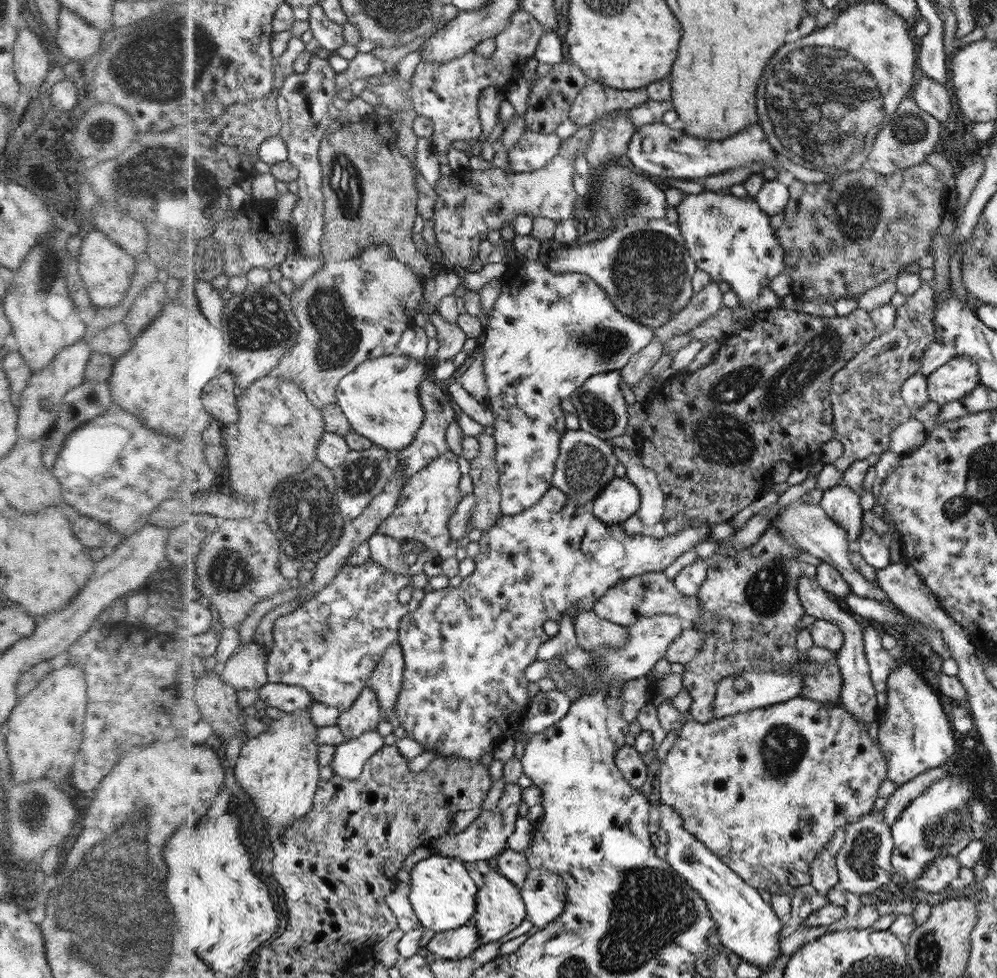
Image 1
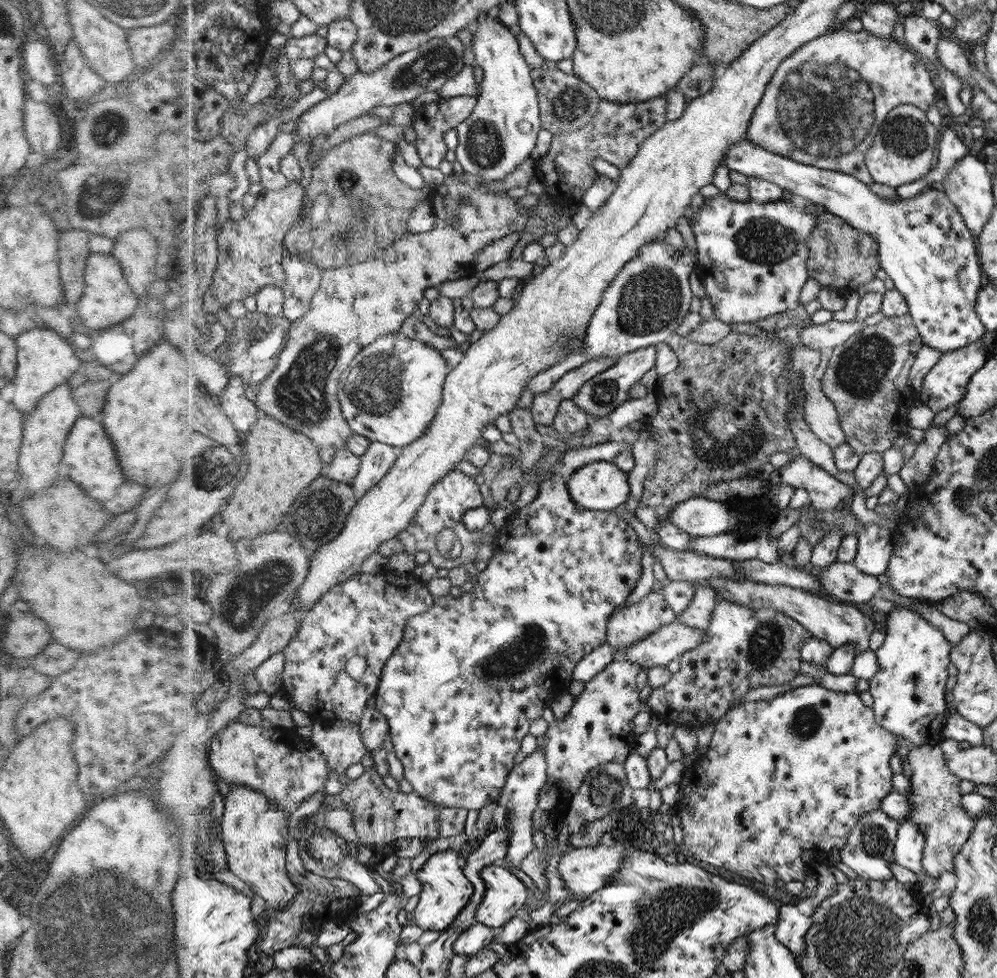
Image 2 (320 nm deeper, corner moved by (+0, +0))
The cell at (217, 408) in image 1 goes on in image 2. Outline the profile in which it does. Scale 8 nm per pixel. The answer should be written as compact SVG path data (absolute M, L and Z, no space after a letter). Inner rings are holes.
M241 377L229 378L226 382L226 387L219 394L223 411L230 416L242 434L249 432L259 418L257 402L248 398L247 384Z

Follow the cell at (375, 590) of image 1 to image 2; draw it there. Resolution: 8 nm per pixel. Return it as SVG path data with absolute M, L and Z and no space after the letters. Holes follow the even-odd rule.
M385 570L378 574L370 573L359 573L355 575L352 580L348 582L343 582L338 586L332 588L329 593L324 596L324 598L310 611L310 615L306 617L301 623L301 629L299 633L292 639L290 646L286 648L285 655L287 656L287 663L284 673L284 689L283 691L296 702L296 707L300 710L306 711L310 714L318 714L318 716L325 721L353 721L360 723L363 719L364 713L367 711L370 699L374 697L379 691L379 686L381 680L383 679L383 674L385 668L387 667L388 661L395 655L395 652L401 647L403 643L404 636L406 634L406 627L408 626L409 620L422 615L430 611L430 608L434 606L435 598L432 596L432 591L430 590L428 582L424 582L416 576L408 573L399 573L395 571ZM356 656L362 656L366 659L367 667L365 669L364 675L360 680L352 678L352 674L348 672L348 664L356 658Z

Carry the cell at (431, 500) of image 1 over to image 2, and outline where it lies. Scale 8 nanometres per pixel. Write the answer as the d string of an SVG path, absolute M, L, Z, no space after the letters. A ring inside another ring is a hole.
M455 470L444 477L440 483L436 483L432 487L431 495L428 497L424 506L420 509L418 515L416 515L415 521L412 526L400 533L400 537L405 544L405 550L408 553L418 554L418 552L429 552L431 555L431 562L436 568L451 568L464 566L468 562L473 564L477 561L476 556L478 556L479 540L484 536L482 531L472 531L468 530L462 522L462 516L466 510L470 508L478 508L483 506L483 496L480 492L480 487L476 484L474 478L464 475L462 472ZM444 528L452 528L457 534L460 542L462 544L461 555L454 560L446 560L444 557L440 556L438 550L436 549L436 534Z

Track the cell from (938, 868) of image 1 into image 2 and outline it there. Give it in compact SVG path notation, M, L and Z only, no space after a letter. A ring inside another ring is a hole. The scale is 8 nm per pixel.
M941 743L916 747L902 761L902 772L910 780L912 794L909 800L914 806L908 821L916 822L927 836L924 852L924 871L929 878L938 878L942 872L956 872L955 860L964 844L971 839L975 819L963 808L961 780L954 776L945 761Z

